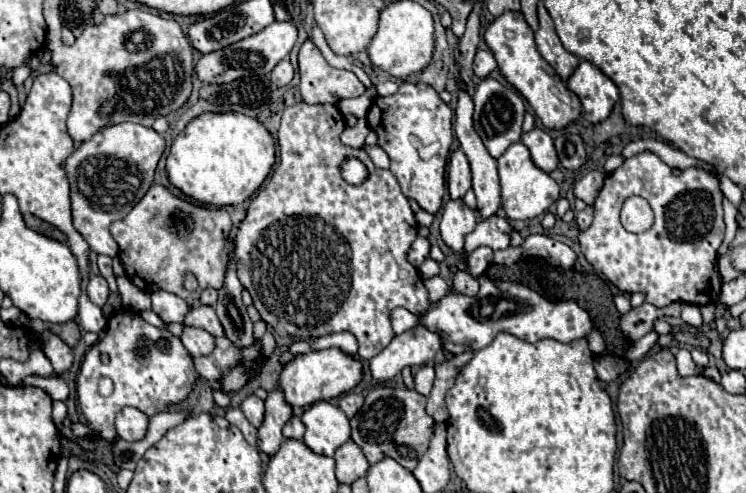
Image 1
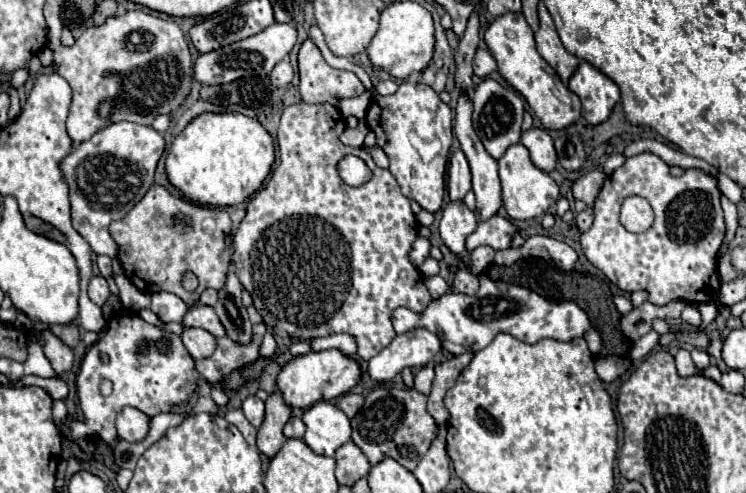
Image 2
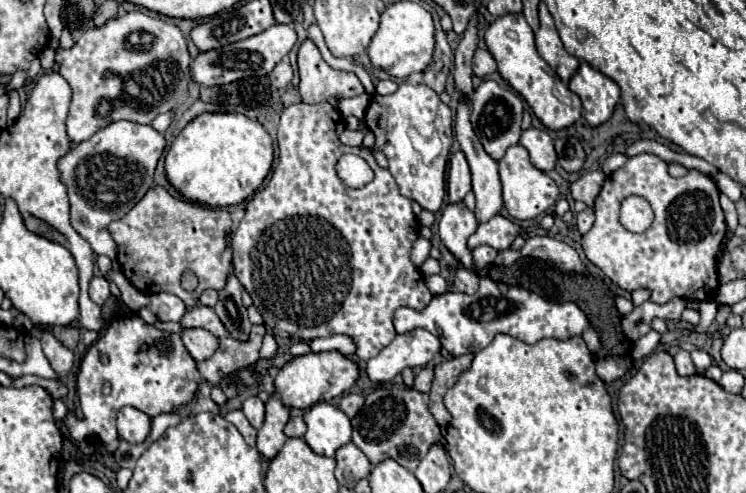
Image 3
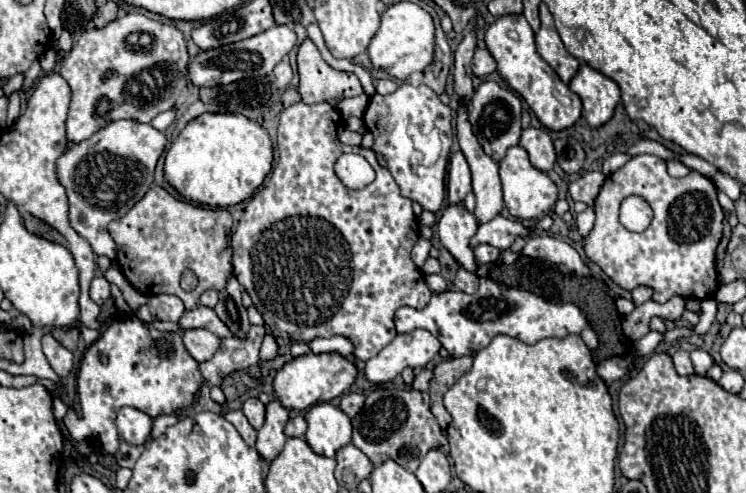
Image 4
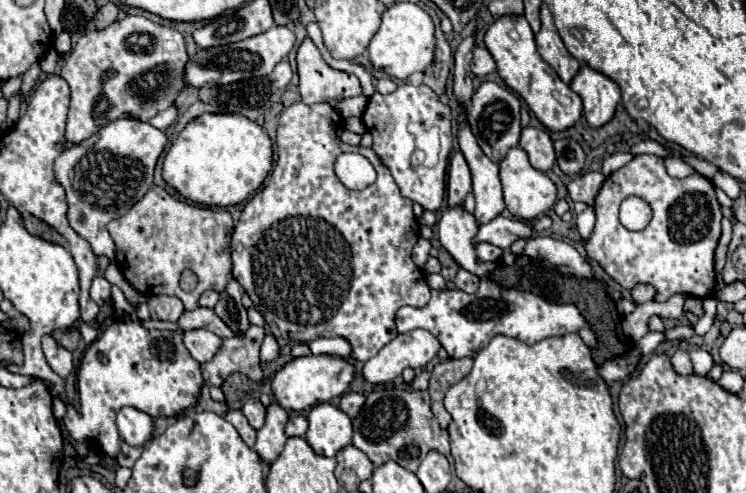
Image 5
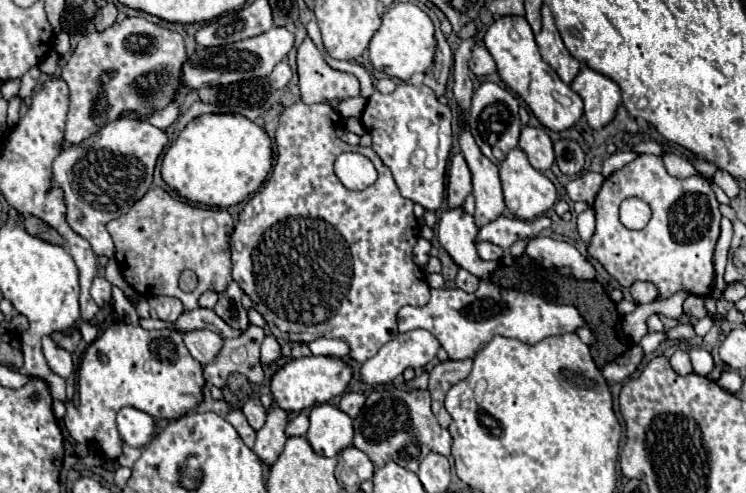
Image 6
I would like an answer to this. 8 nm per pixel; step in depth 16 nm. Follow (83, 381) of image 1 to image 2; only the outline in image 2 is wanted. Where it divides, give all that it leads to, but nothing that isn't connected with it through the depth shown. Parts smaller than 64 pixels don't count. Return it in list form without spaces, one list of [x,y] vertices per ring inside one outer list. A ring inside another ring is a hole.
[[[138,312],[120,314],[108,322],[104,338],[92,344],[82,360],[80,374],[76,378],[76,388],[84,422],[70,420],[72,436],[86,438],[98,434],[114,448],[118,442],[114,418],[124,406],[134,406],[148,416],[168,412],[174,404],[188,400],[198,380],[200,374],[196,372],[194,360],[184,348],[180,336],[150,326],[140,318]],[[102,378],[108,378],[114,384],[114,390],[108,398],[100,396],[98,390]]]

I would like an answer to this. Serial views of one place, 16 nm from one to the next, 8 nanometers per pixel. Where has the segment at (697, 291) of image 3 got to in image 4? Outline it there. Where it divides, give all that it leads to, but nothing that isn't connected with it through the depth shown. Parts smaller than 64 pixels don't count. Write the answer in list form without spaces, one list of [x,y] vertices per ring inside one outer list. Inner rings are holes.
[[[640,154],[612,172],[594,204],[596,222],[588,236],[582,238],[588,260],[598,264],[620,288],[652,288],[652,300],[668,302],[674,294],[694,300],[714,298],[718,292],[716,248],[724,234],[724,212],[718,202],[718,190],[712,178],[692,170],[684,178],[672,178],[666,162],[652,154]],[[628,196],[644,198],[652,210],[652,224],[636,234],[618,222],[620,202]]]

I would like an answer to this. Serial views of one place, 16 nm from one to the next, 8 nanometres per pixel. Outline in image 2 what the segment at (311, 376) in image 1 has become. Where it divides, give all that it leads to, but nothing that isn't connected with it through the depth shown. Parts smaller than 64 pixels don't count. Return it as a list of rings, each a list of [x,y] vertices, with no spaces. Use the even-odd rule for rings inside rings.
[[[322,350],[322,352],[308,352],[304,356],[292,358],[282,372],[278,374],[278,390],[284,396],[284,402],[288,406],[296,408],[308,408],[320,400],[332,400],[336,396],[346,394],[350,388],[354,388],[360,382],[362,368],[356,360],[350,356],[344,356],[340,350]]]

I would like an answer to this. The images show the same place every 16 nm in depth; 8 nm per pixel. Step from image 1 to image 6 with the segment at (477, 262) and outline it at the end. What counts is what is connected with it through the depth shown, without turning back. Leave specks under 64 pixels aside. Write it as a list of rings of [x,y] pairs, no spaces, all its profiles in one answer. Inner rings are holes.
[[[480,242],[476,246],[476,250],[478,250],[478,256],[482,260],[500,260],[504,256],[504,250],[498,248],[498,246],[494,246],[494,244],[490,244],[490,242]]]

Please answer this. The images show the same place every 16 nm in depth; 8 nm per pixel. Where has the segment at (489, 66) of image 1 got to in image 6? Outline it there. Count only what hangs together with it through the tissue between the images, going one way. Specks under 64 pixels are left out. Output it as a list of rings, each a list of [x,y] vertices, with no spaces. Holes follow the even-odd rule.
[[[474,46],[474,48],[472,48],[470,70],[472,70],[478,78],[496,72],[496,62],[494,62],[494,58],[490,56],[490,52],[488,52],[484,46]]]

